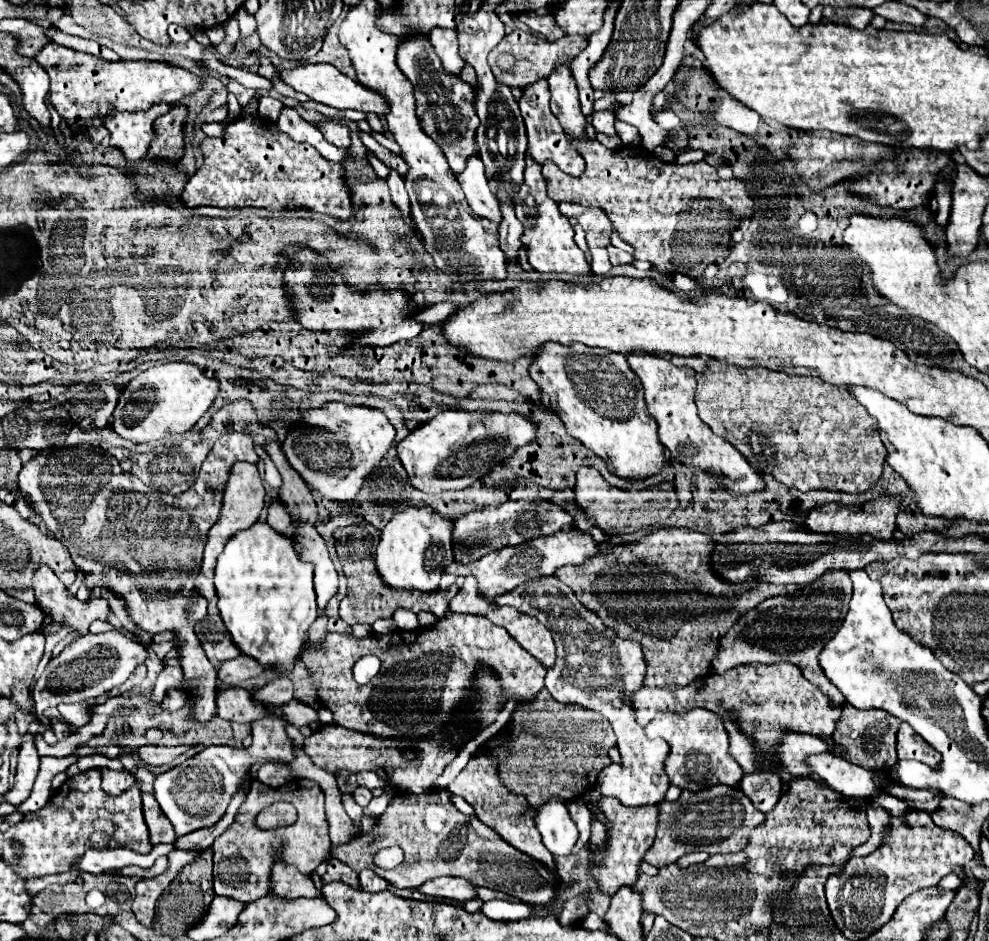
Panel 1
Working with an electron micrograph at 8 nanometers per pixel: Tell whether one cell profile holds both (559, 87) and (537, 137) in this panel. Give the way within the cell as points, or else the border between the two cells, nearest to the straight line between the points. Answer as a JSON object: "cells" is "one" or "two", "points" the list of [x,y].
{"cells":"two","points":[[546,77],[551,93],[552,113],[560,120],[564,131],[572,139]]}

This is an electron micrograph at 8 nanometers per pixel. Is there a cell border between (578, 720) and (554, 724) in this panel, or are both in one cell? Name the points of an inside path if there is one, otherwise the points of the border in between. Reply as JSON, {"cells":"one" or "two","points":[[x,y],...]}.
{"cells":"one","points":[[566,723]]}

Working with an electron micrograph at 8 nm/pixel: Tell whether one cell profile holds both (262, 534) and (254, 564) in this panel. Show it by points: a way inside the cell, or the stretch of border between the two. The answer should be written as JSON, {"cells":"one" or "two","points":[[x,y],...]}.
{"cells":"one","points":[[263,550]]}

